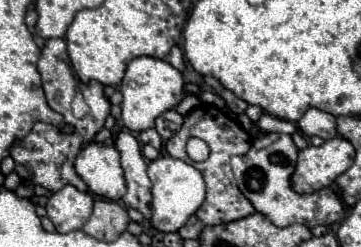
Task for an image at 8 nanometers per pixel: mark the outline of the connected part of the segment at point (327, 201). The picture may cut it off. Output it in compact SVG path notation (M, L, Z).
M265 134L257 138L247 154L231 158L231 166L233 166L233 174L235 174L239 190L255 206L255 210L267 216L275 226L303 224L307 228L313 228L319 224L331 226L343 220L345 216L343 200L331 188L323 188L311 194L293 192L291 174L295 172L297 152L299 152L297 146L287 134Z

